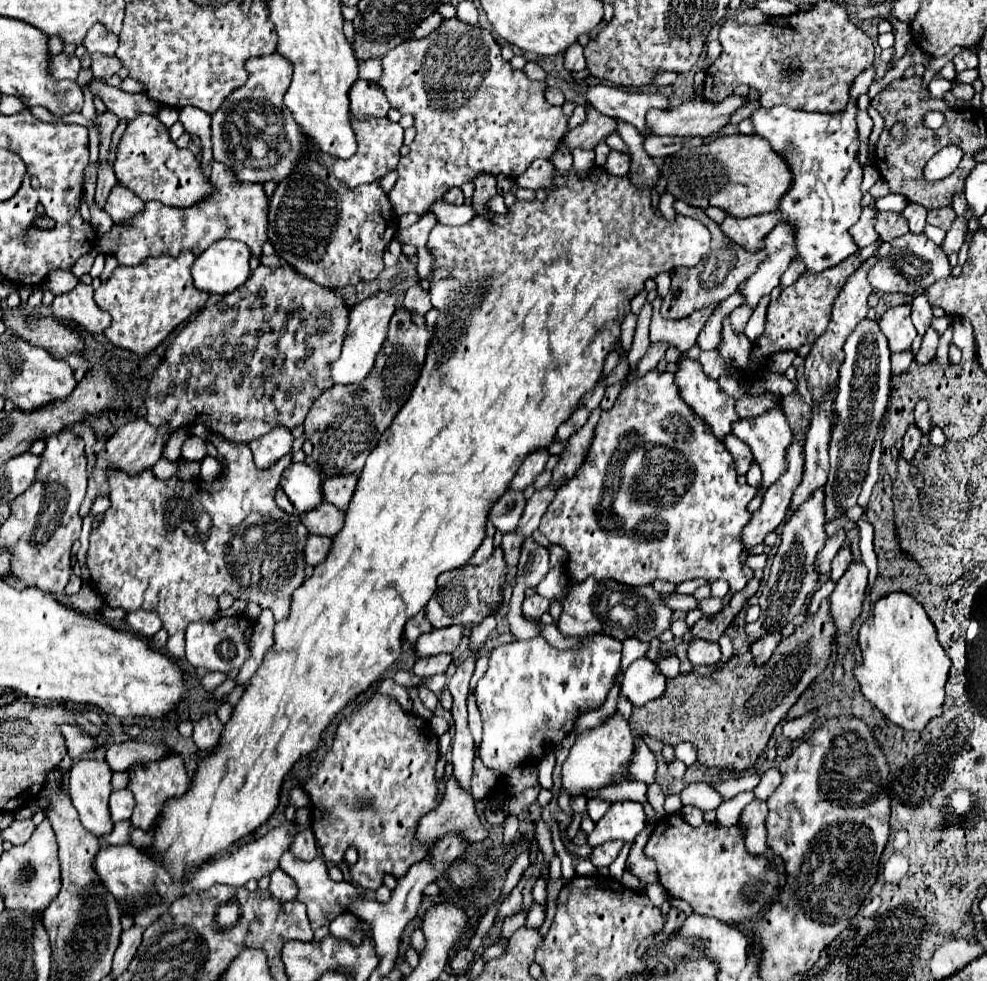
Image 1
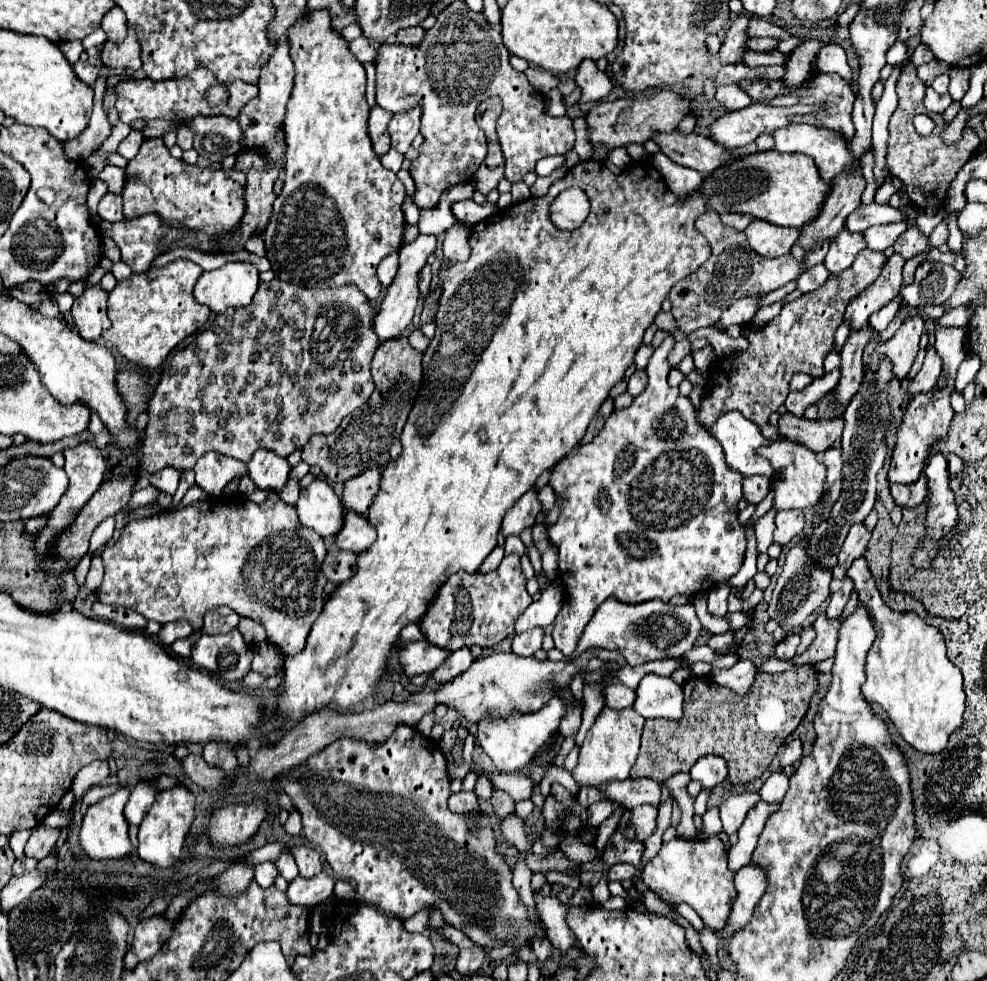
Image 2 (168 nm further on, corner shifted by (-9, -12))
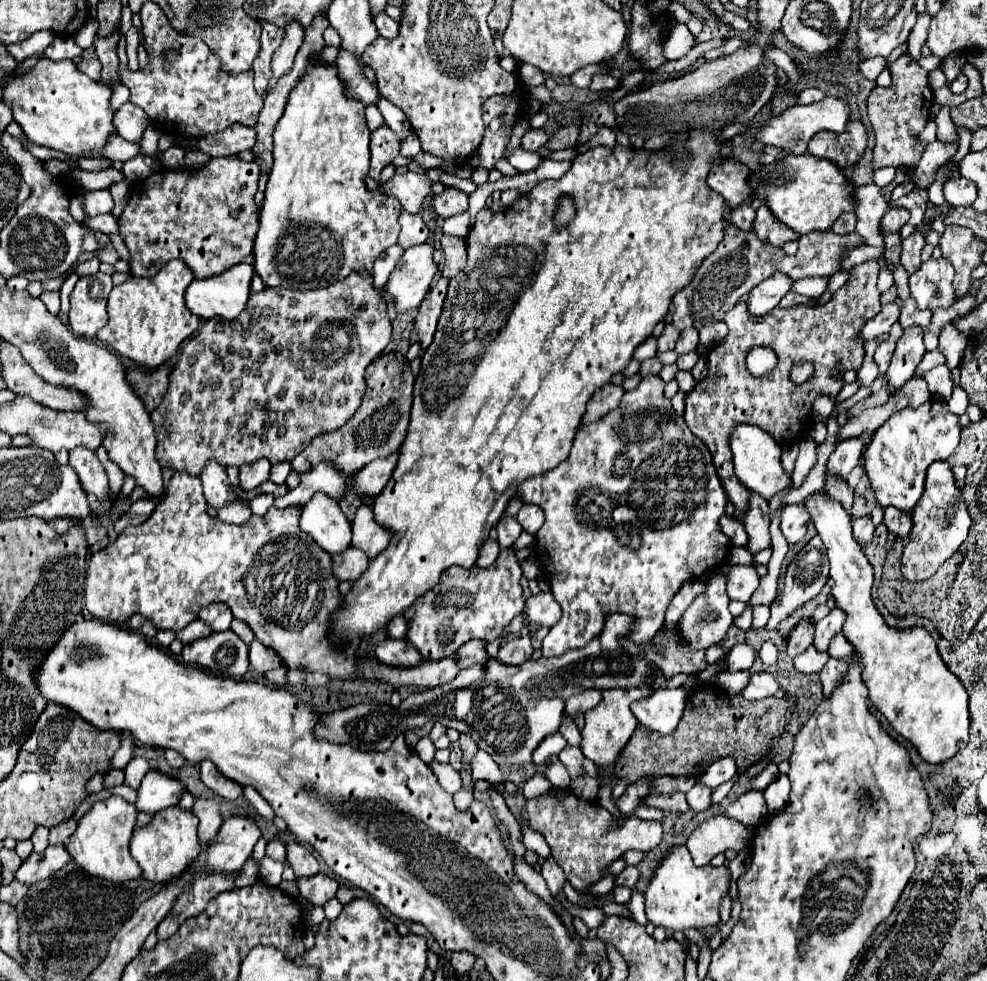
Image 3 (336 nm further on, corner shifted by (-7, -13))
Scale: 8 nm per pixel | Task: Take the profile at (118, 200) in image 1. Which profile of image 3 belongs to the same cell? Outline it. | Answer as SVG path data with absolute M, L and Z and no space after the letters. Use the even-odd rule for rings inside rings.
M102 189L102 191L94 191L94 193L86 193L84 209L90 217L100 215L100 213L110 213L114 209L114 201L112 201L110 191Z

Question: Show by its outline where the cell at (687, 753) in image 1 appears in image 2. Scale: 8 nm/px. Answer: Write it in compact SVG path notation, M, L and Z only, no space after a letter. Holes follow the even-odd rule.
M704 756L692 766L690 776L698 780L704 788L714 788L728 776L726 760L722 756Z

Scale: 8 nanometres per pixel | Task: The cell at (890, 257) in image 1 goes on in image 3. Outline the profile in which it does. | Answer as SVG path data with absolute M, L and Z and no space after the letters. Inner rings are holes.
M943 257L930 258L922 267L910 275L910 293L920 309L950 307L956 299L952 289L954 267Z

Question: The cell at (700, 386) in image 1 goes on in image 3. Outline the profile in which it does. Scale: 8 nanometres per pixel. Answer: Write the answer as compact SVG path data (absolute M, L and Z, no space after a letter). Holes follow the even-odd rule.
M738 423L730 435L730 449L734 455L734 473L748 489L770 499L772 495L790 485L790 475L784 473L784 469L780 467L780 445L760 427Z

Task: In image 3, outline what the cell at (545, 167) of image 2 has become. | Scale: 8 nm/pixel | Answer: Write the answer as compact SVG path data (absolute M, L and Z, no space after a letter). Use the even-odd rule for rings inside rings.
M516 149L512 155L510 155L510 165L516 167L518 171L530 171L530 169L536 169L542 165L542 157L538 153L526 153L526 151L520 151Z

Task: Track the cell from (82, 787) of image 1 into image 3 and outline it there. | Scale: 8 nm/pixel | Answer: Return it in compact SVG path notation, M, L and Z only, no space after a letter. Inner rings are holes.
M110 795L108 799L96 801L92 809L82 815L82 819L78 821L78 829L74 831L74 835L66 845L70 857L90 875L104 877L114 883L138 879L142 871L140 871L140 865L132 859L130 847L128 847L132 839L136 815L138 815L136 807L118 795Z

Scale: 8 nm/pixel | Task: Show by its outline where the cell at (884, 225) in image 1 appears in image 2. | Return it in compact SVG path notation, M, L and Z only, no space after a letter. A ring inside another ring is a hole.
M912 226L912 228L908 228L908 230L896 240L894 248L896 248L896 252L898 252L904 260L910 260L910 258L922 254L922 252L926 250L926 244L928 244L926 236L924 236L916 226Z

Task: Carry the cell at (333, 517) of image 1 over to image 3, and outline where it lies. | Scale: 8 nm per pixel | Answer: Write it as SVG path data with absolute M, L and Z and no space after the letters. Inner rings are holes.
M360 505L352 521L352 547L362 549L370 559L374 559L390 541L390 533L374 521L372 509Z

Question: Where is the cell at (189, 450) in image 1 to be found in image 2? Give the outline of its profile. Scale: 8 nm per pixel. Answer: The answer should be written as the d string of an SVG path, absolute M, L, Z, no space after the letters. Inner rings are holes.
M204 454L196 466L196 484L210 496L218 496L222 492L222 488L226 488L226 484L236 478L246 474L246 464L238 462L230 456L224 454Z

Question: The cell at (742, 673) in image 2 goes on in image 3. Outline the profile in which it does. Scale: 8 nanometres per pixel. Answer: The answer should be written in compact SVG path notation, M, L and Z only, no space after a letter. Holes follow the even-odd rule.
M752 673L748 685L740 691L740 697L748 699L748 701L756 701L756 699L764 699L768 695L776 695L776 691L780 691L780 685L776 683L776 679L770 673Z

